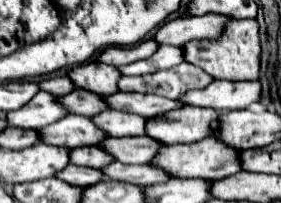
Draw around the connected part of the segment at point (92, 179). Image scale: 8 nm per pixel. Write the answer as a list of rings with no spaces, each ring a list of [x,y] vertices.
[[[67,166],[61,172],[55,174],[59,180],[65,180],[71,186],[91,186],[99,182],[103,176],[99,176],[99,170],[93,168],[79,168],[79,166]]]

